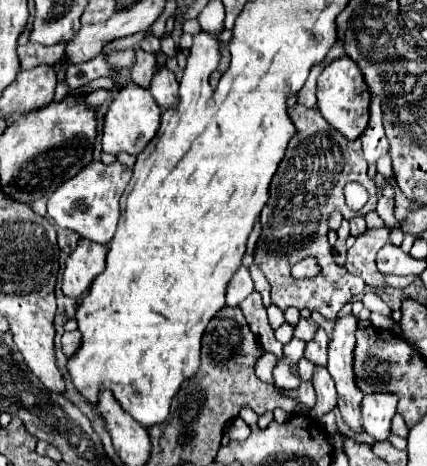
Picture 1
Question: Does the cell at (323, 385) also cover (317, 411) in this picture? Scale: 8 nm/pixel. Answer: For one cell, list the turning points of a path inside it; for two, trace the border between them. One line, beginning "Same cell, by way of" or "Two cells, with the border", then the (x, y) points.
Same cell, by way of (327, 398)

